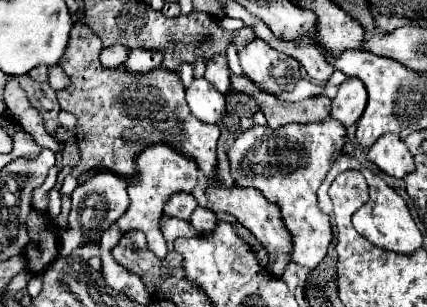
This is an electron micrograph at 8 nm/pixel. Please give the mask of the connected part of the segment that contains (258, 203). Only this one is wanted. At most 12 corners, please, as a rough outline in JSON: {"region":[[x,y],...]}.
{"region":[[210,182],[214,212],[232,214],[270,254],[282,276],[290,234],[276,204],[258,190]]}

